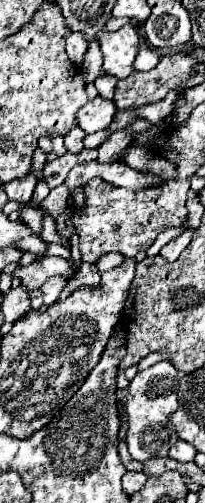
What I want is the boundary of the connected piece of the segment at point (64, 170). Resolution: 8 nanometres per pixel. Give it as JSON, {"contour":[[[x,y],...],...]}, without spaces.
{"contour":[[[83,148],[79,154],[63,154],[59,158],[55,158],[52,162],[47,162],[43,168],[43,176],[45,181],[51,188],[59,186],[65,182],[65,176],[69,174],[69,170],[75,164],[83,164],[83,162],[91,162],[97,158],[97,150],[87,150]]]}

